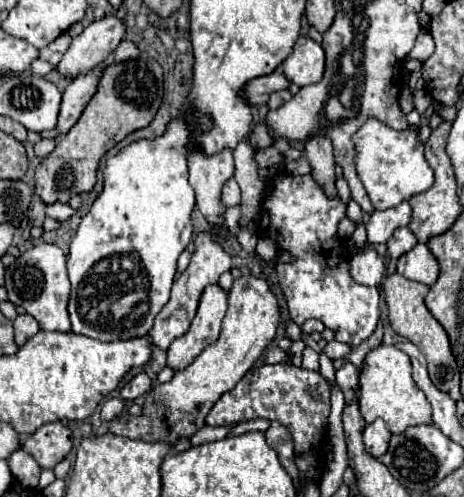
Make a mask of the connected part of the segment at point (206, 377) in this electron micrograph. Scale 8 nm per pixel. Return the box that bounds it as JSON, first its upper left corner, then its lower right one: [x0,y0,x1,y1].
[109,275,279,445]

